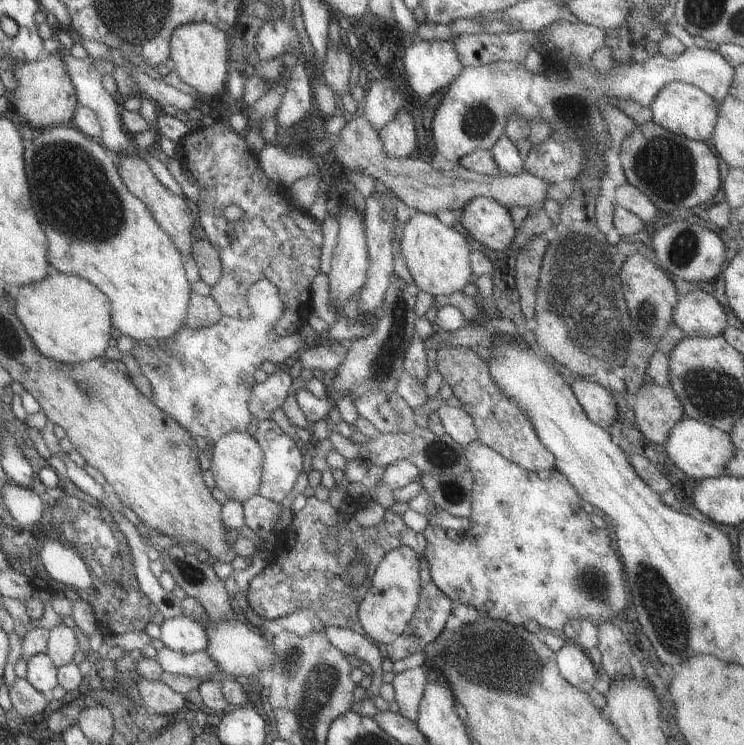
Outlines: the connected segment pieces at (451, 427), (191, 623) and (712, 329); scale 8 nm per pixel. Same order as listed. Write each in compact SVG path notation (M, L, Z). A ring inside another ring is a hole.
M442 399L442 404L440 404L437 413L442 420L445 433L460 446L466 447L468 444L472 444L474 440L478 440L472 417L464 409L448 406L446 401Z
M183 614L168 620L160 625L163 646L176 652L194 654L202 652L208 646L208 634L196 619Z
M702 290L690 291L674 306L673 323L688 337L717 337L726 330L728 316L720 302Z

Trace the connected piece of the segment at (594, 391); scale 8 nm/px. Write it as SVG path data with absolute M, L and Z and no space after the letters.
M581 377L575 379L570 388L590 422L608 431L618 421L616 402L606 387Z

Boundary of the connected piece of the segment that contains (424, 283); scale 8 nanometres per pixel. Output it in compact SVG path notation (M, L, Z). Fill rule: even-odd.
M416 212L406 222L400 240L400 252L415 285L433 297L461 291L472 278L470 255L472 250L466 238L442 223L434 214Z

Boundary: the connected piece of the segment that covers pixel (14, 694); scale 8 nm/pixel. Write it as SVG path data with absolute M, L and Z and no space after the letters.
M16 678L9 687L9 696L12 708L24 717L41 713L50 701L42 692L38 692L36 688L30 686L25 678Z

